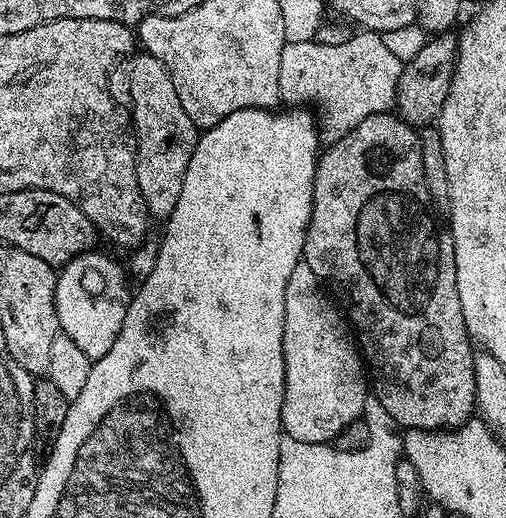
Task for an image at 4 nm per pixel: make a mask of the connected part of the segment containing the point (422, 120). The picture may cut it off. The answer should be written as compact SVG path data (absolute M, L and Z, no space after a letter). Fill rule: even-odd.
M451 33L432 36L424 43L421 51L403 66L403 74L395 92L398 116L409 125L431 127L438 122L445 107L445 99L451 90L455 74L455 58L459 52L459 42Z

